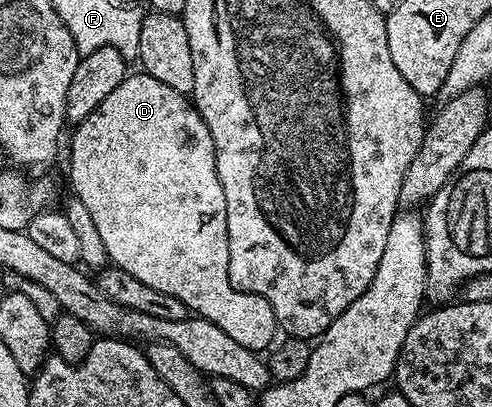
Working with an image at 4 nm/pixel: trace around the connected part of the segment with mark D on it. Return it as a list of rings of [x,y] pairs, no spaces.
[[[136,70],[125,76],[124,81],[118,86],[114,86],[114,91],[100,103],[98,110],[94,110],[94,114],[87,116],[81,124],[75,125],[71,132],[72,149],[68,152],[68,180],[72,183],[73,190],[76,191],[73,192],[75,199],[80,200],[82,206],[86,206],[86,210],[90,210],[94,226],[106,245],[109,261],[115,267],[126,270],[126,274],[134,274],[134,278],[138,278],[138,282],[146,282],[146,286],[151,286],[154,290],[162,290],[162,294],[174,294],[174,298],[178,298],[178,302],[182,302],[188,307],[189,313],[201,316],[203,320],[214,322],[214,326],[218,326],[218,330],[222,330],[222,334],[230,334],[230,338],[234,338],[234,342],[238,342],[238,346],[246,346],[246,350],[257,354],[271,349],[277,339],[278,325],[270,302],[266,302],[266,298],[262,298],[258,294],[240,292],[230,282],[226,194],[222,194],[222,182],[218,182],[214,138],[210,138],[210,130],[198,114],[196,105],[192,103],[191,99],[183,92],[170,90],[170,86],[158,82],[158,78],[148,75],[147,72]]]

